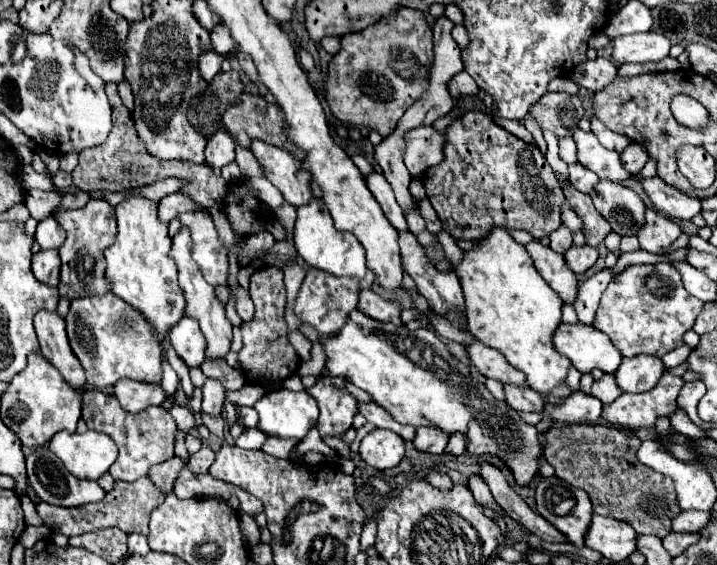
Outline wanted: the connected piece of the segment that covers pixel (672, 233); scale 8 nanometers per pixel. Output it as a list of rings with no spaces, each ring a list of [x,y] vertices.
[[[648,208],[646,224],[638,231],[637,237],[642,249],[653,254],[668,254],[680,234],[682,230],[678,228],[678,224]]]

